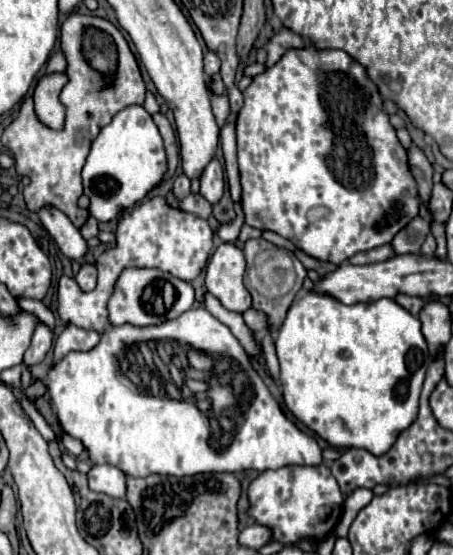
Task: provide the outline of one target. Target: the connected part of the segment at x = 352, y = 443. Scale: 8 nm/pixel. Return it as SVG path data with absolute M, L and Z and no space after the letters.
M309 291L305 297L297 299L289 311L287 317L279 329L275 339L276 355L280 366L280 386L283 387L283 399L289 411L303 421L309 429L313 429L319 437L323 437L329 445L333 447L357 447L357 449L369 449L371 453L387 453L397 435L407 429L413 423L413 417L417 415L417 405L419 405L419 393L421 393L421 383L425 379L427 367L429 365L429 351L425 337L421 333L421 321L413 317L407 309L403 309L395 299L379 299L373 303L355 303L355 305L345 305L337 301L335 297L327 293L315 293Z

